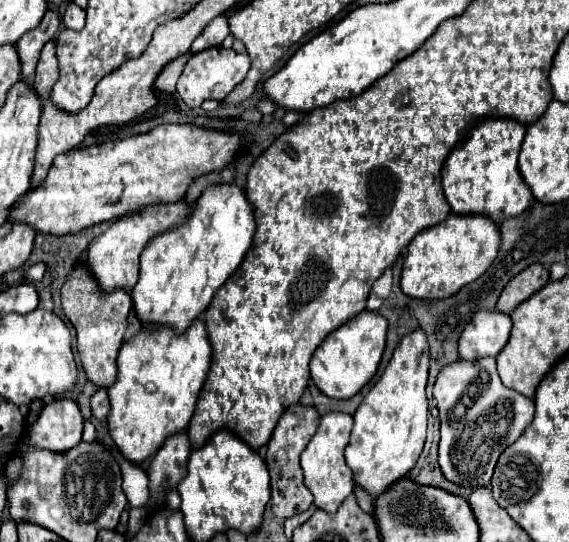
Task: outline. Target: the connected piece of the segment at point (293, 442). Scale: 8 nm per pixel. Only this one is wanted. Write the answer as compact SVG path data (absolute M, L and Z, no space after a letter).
M296 403L290 405L284 415L280 417L270 441L268 441L268 459L266 465L270 469L272 477L272 511L278 517L292 517L296 513L306 511L312 505L312 493L308 493L308 487L304 485L302 467L300 467L300 453L312 439L320 425L320 413L314 405Z

